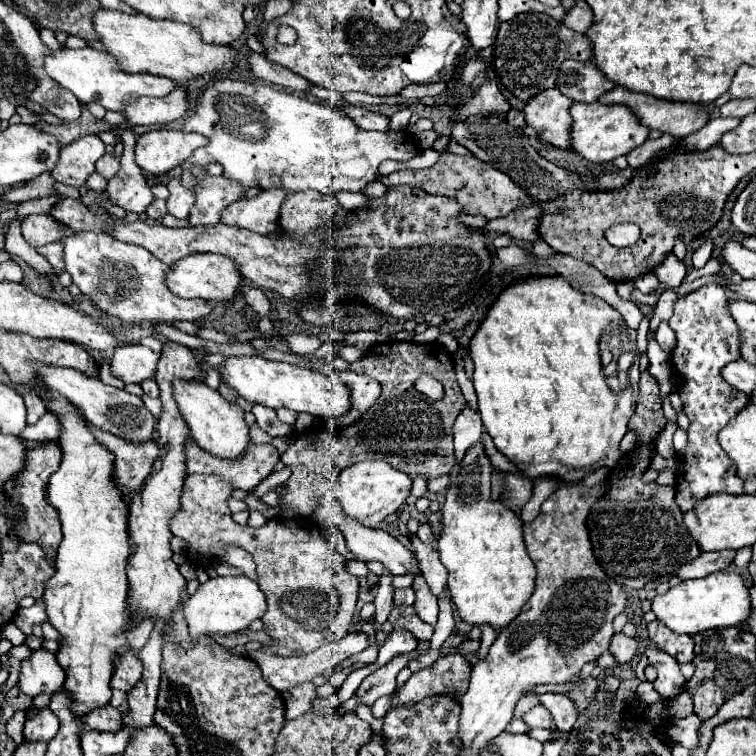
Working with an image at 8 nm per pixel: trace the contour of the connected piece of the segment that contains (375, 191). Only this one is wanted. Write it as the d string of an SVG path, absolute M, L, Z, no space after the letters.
M375 181L366 186L362 193L371 199L378 199L384 197L387 193L387 187L380 181Z

